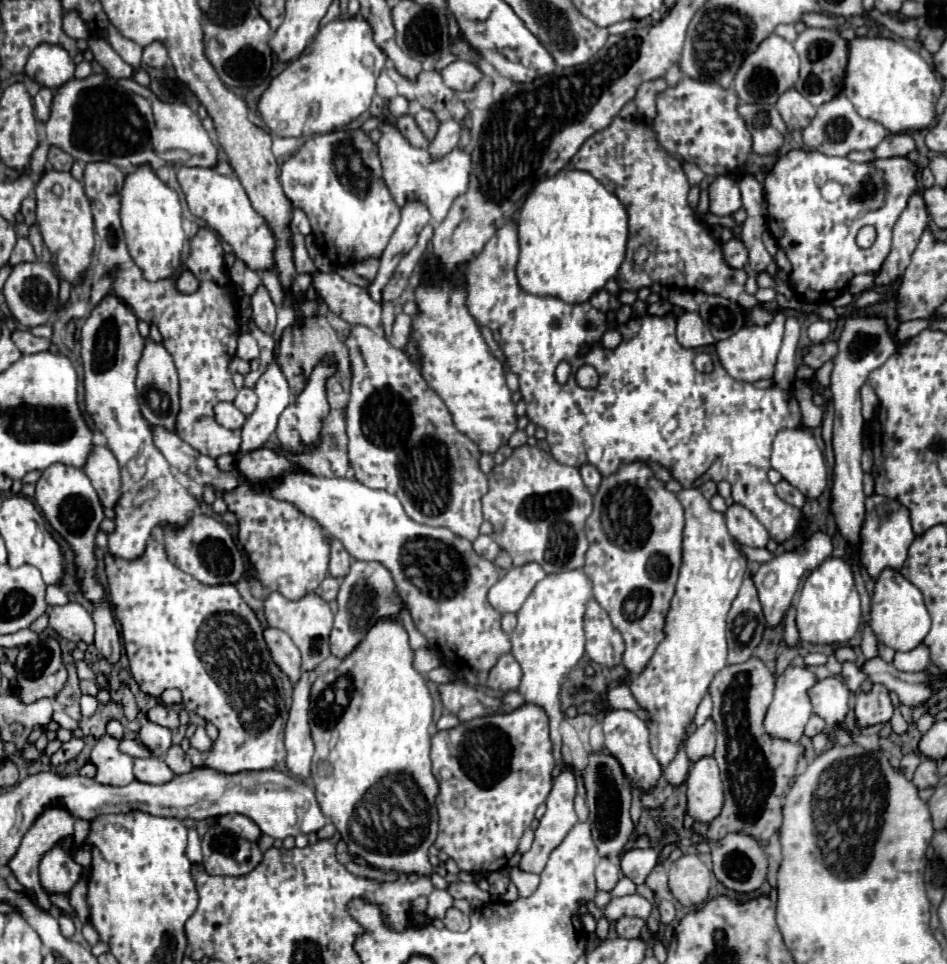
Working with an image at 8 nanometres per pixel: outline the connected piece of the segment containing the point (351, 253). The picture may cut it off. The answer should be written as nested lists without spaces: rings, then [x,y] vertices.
[[[334,130],[310,138],[282,164],[280,182],[292,206],[306,212],[318,248],[336,266],[380,258],[400,222],[400,206],[382,180],[378,148],[362,130]]]

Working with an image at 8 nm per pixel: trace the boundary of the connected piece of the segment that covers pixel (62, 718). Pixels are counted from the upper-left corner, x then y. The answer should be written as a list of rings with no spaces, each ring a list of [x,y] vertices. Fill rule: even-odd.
[[[63,710],[54,711],[52,720],[57,722],[61,728],[74,731],[79,727],[79,722],[68,716]]]

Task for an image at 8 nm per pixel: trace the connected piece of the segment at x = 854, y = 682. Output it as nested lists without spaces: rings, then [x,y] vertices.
[[[844,662],[842,664],[842,678],[844,678],[844,684],[850,688],[850,690],[856,690],[860,694],[868,694],[860,691],[860,682],[866,680],[867,676],[856,666],[853,662]]]

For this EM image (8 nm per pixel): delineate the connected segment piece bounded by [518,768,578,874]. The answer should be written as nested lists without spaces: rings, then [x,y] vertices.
[[[564,768],[562,774],[556,778],[548,798],[546,798],[546,812],[544,816],[540,818],[538,822],[538,828],[534,830],[534,842],[532,842],[532,848],[520,858],[520,864],[518,868],[524,870],[524,872],[532,872],[532,874],[540,874],[548,862],[548,856],[550,852],[566,838],[566,834],[570,832],[570,828],[578,822],[578,816],[574,812],[574,794],[576,794],[576,780],[574,780],[574,774]]]

